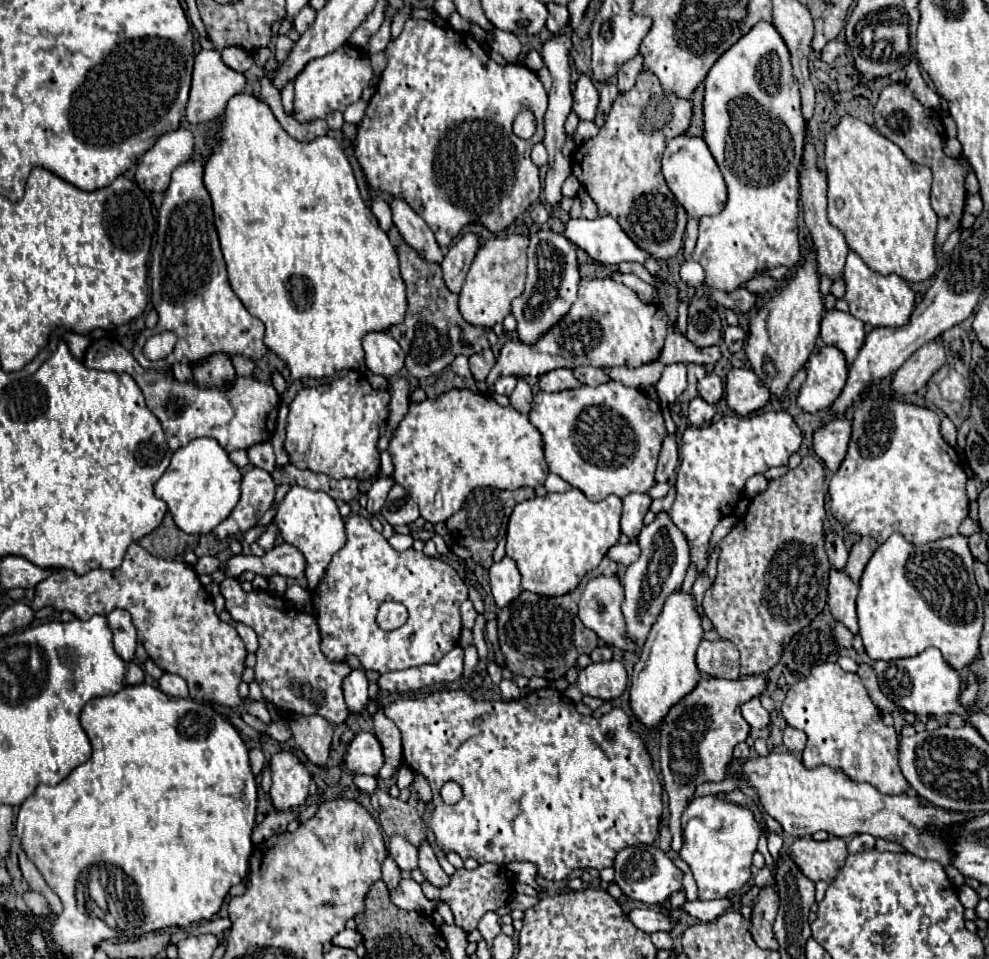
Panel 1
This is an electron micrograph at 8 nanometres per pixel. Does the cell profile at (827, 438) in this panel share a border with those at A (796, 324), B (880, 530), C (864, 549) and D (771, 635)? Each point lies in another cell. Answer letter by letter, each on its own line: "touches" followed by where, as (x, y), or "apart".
A: apart
B: touches (847, 446)
C: apart
D: touches (820, 458)

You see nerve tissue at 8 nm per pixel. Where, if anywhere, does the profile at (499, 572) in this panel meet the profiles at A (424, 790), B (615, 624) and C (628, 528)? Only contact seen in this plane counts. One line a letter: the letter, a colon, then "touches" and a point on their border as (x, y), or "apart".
A: apart
B: apart
C: apart

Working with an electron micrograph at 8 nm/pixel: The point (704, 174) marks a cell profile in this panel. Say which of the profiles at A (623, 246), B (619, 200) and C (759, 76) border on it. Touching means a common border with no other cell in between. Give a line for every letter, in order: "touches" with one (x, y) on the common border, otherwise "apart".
A: apart
B: touches (679, 203)
C: touches (721, 175)

